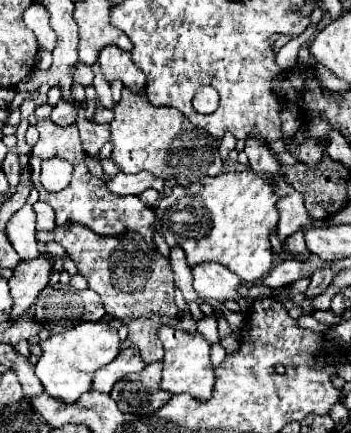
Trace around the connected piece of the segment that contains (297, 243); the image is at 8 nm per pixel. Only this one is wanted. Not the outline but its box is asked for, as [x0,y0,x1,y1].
[283,233,309,261]

